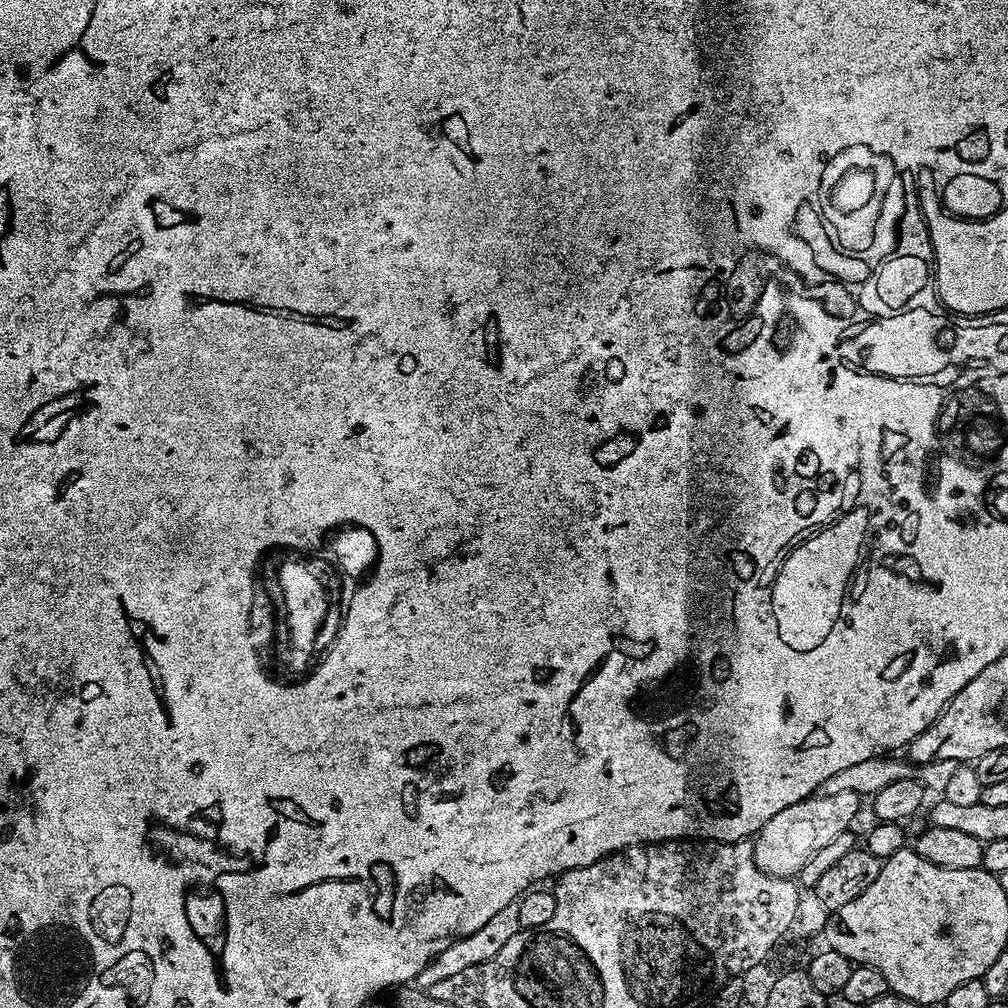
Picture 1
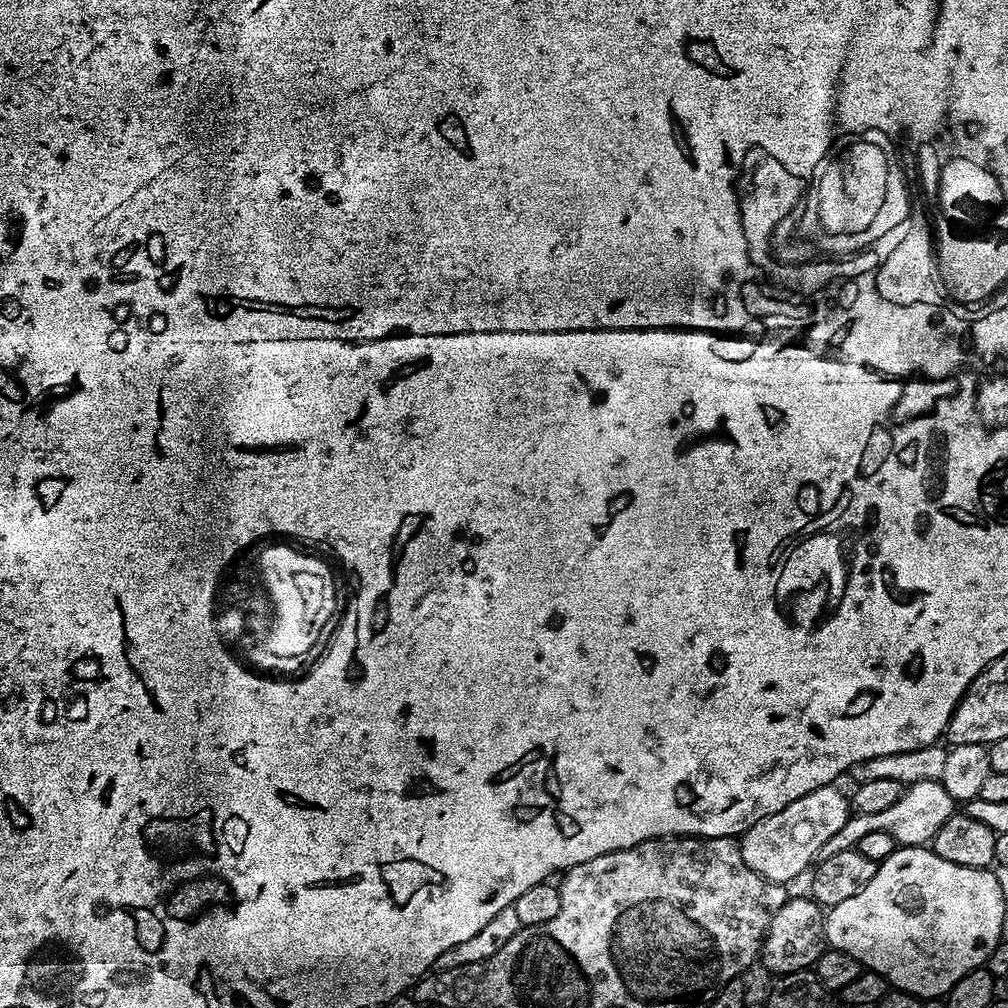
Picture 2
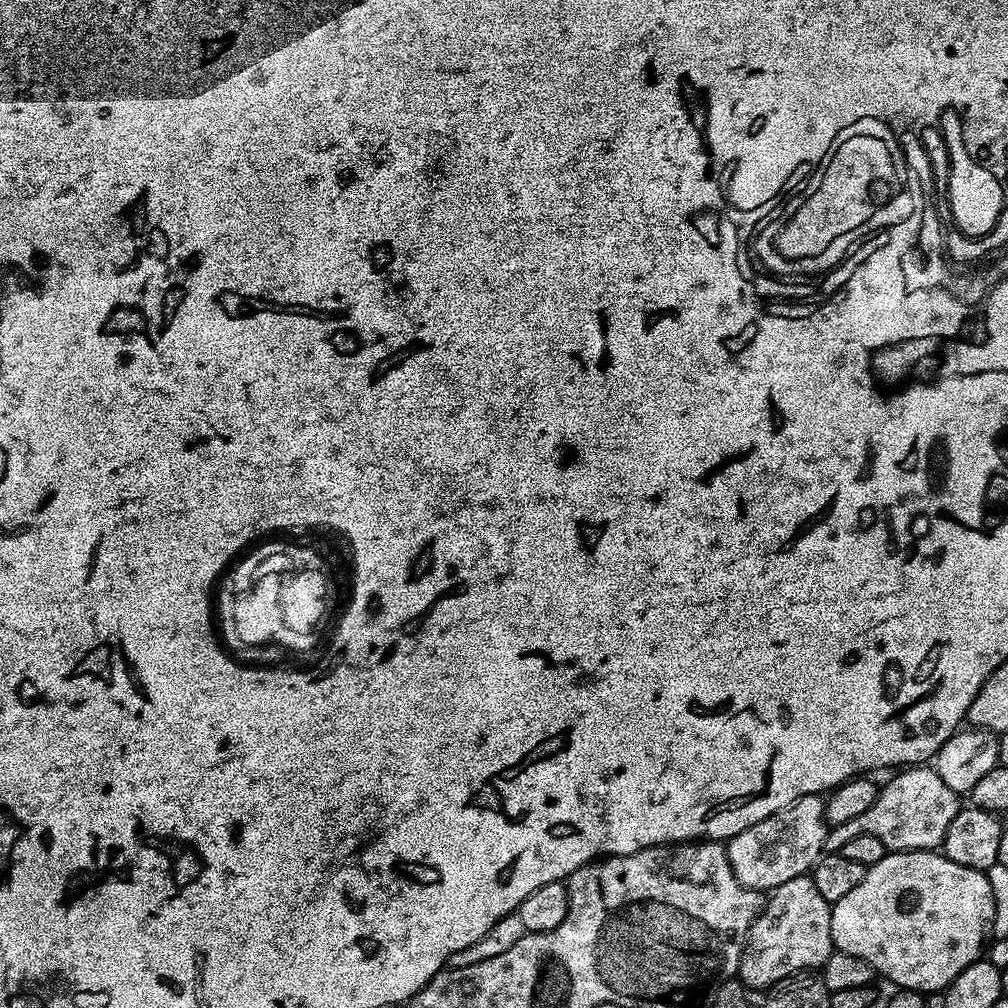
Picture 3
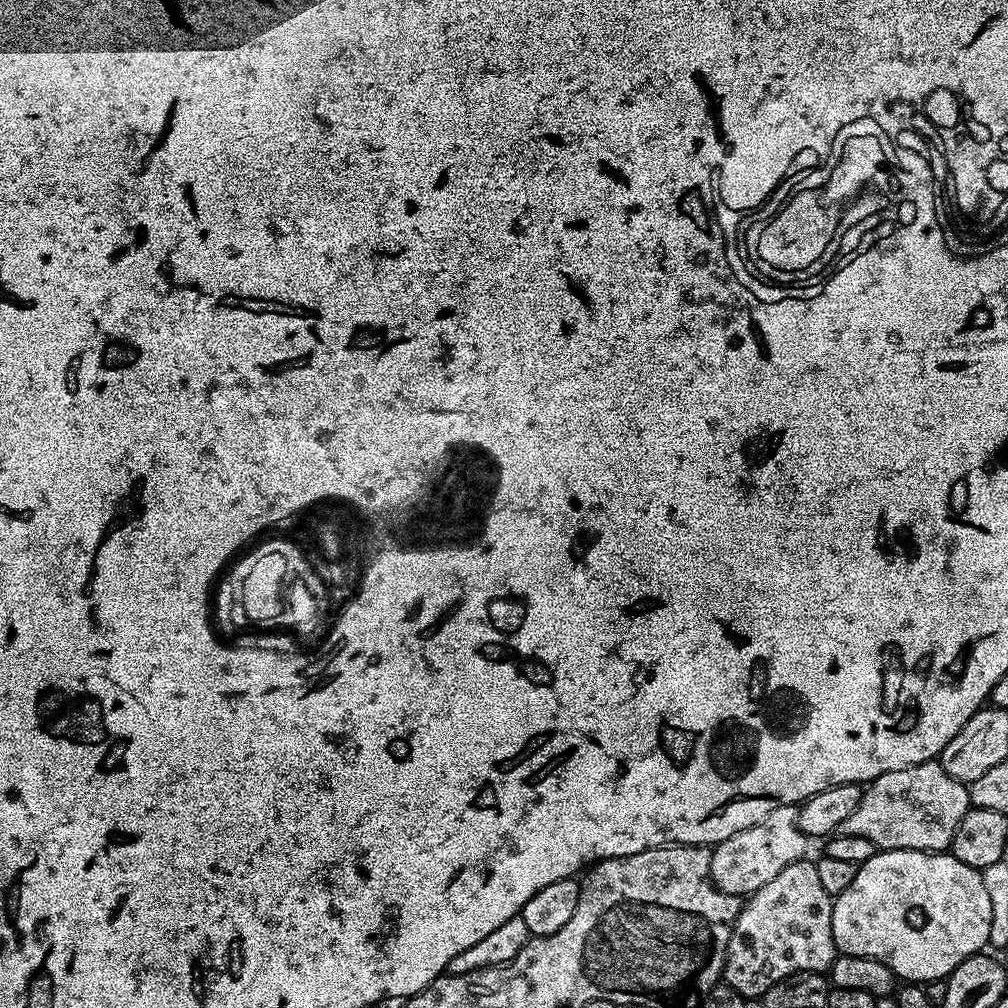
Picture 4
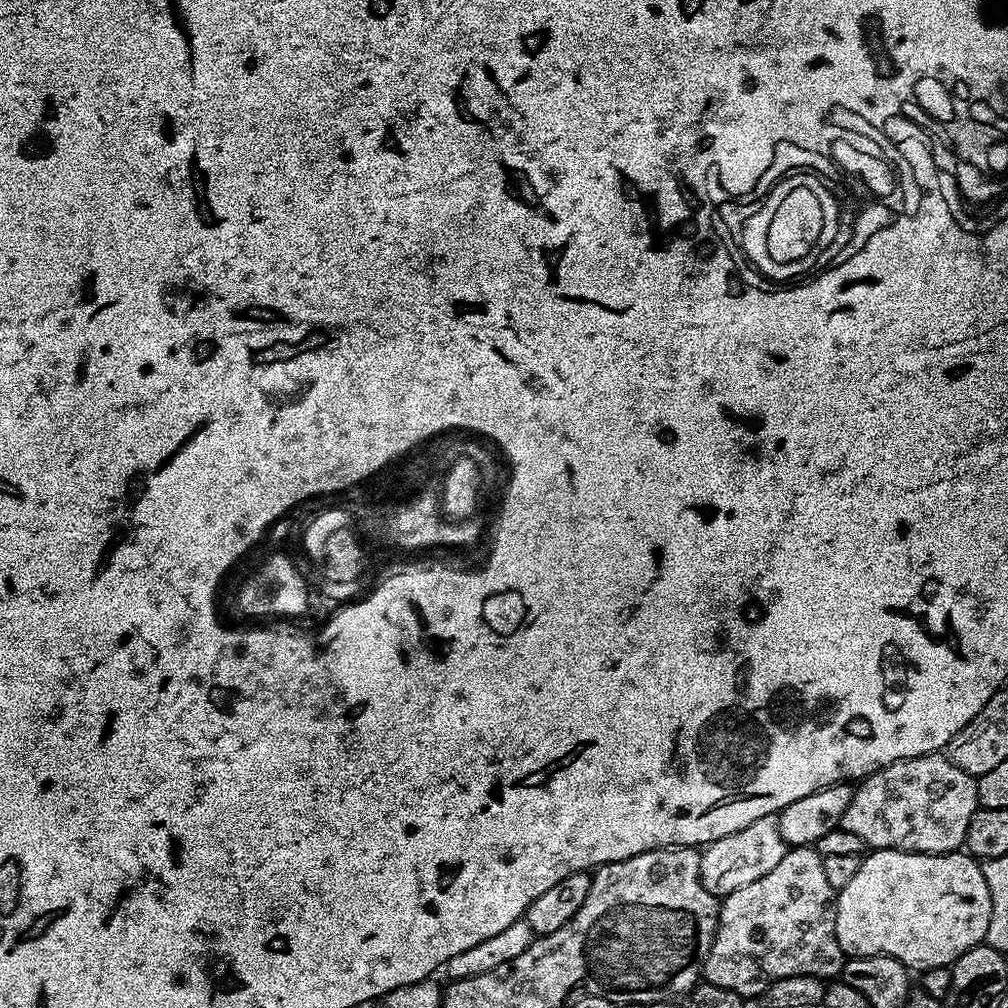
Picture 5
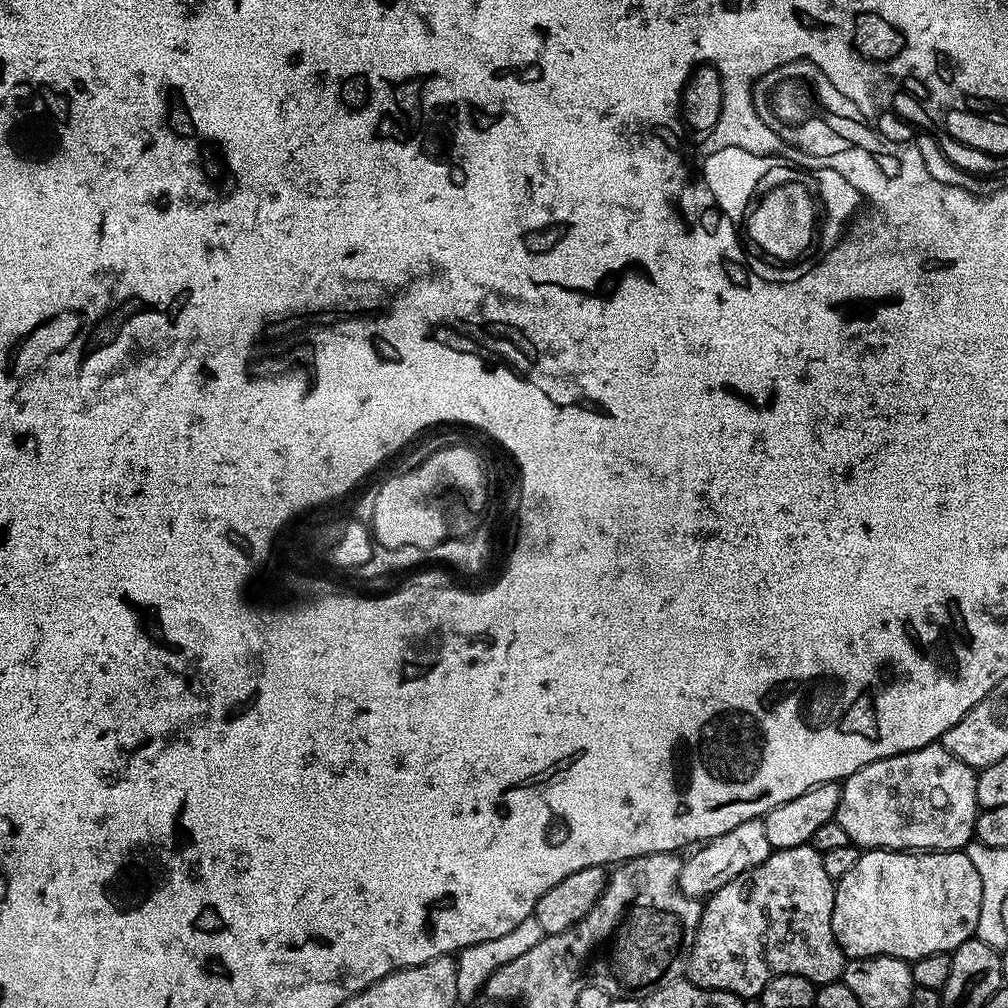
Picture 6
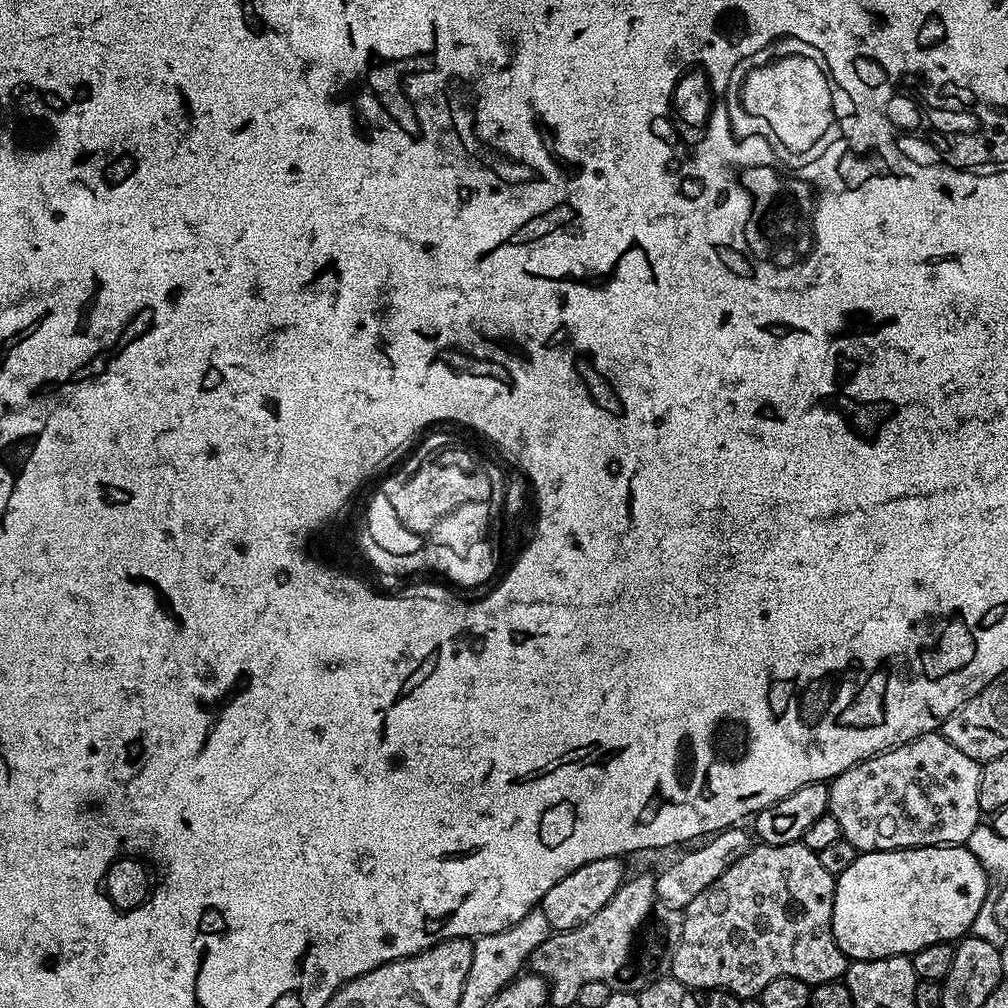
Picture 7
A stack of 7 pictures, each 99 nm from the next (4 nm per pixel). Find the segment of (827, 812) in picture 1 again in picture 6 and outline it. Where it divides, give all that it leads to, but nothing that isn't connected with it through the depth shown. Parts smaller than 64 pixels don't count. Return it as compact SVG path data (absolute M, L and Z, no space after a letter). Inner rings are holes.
M757 818L734 826L734 830L707 841L693 852L696 853L689 860L685 859L681 863L678 887L680 893L689 898L707 898L722 886L726 886L726 882L738 878L743 872L749 872L751 868L758 866L773 852L773 848L766 838L763 819Z

